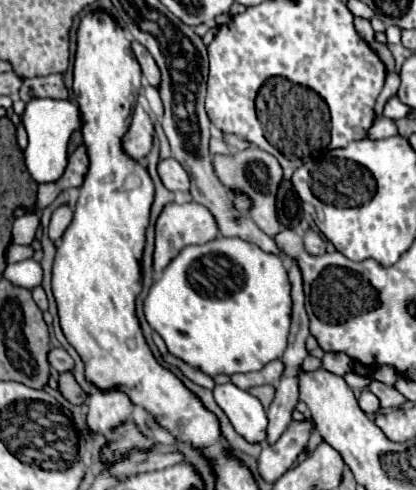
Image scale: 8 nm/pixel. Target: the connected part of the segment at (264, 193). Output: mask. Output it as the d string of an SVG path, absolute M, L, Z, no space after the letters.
M249 146L245 150L231 150L229 154L217 154L213 156L213 164L215 164L215 172L219 176L219 180L235 194L245 194L251 198L251 208L249 208L249 216L253 218L253 222L267 234L273 236L275 232L281 230L279 222L277 222L277 214L275 214L275 192L277 186L281 182L281 166L275 160L275 156L271 156L269 152L263 152L257 146Z

